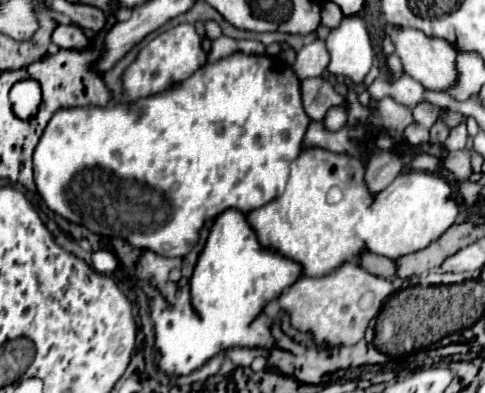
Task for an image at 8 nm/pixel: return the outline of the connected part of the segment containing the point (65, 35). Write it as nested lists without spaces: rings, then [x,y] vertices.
[[[58,23],[52,31],[52,43],[60,49],[84,49],[88,47],[88,37],[76,25]]]

